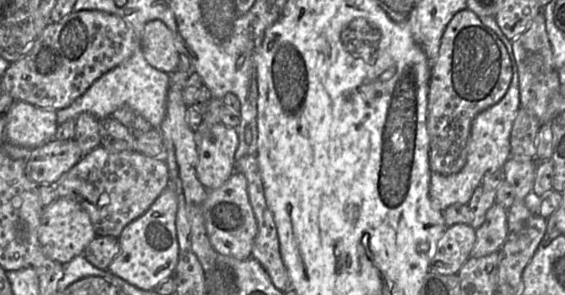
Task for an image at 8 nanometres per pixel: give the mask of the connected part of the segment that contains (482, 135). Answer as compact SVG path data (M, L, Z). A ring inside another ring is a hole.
M479 16L479 18L484 24L488 23L492 26L492 30L506 46L512 64L513 75L510 86L503 98L480 112L474 118L468 142L467 160L464 167L458 173L451 175L431 172L429 198L431 206L441 212L456 203L468 204L475 189L481 185L484 175L491 170L503 168L505 162L512 155L510 143L511 130L521 106L518 66L513 53L512 41L502 32L495 20L495 16L491 16L491 19L487 19L484 16Z

